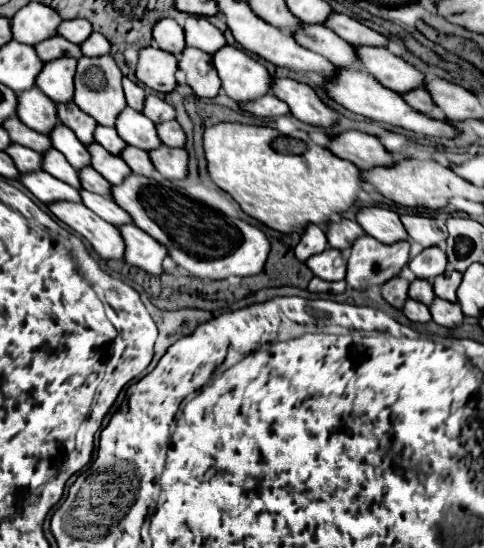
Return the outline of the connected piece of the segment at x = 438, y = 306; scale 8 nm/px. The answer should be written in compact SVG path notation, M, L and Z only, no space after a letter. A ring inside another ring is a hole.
M436 297L434 303L430 305L430 313L432 313L432 319L438 325L448 327L448 329L460 327L464 323L464 313L460 311L460 305L458 303L448 303L440 297Z

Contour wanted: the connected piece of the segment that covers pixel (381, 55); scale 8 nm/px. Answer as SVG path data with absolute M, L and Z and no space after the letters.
M356 47L364 69L398 93L424 87L426 75L384 47Z

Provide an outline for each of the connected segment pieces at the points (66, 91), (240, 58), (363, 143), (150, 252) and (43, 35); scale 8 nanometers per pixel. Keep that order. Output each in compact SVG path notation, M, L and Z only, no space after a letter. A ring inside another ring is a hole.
M72 57L48 61L40 71L40 75L36 77L36 87L42 89L54 103L68 103L72 101L74 73L76 73L76 59Z
M228 45L214 55L214 67L222 79L224 93L236 103L250 103L272 89L268 69L244 49Z
M346 131L342 135L336 135L328 149L334 155L352 161L362 171L370 167L388 167L396 163L378 137L360 131Z
M122 225L118 229L124 235L126 243L126 255L124 255L126 263L140 267L152 275L164 273L162 261L166 259L168 251L162 243L156 243L156 239L152 239L146 231L140 231L140 227L136 225Z
M32 1L22 7L10 23L16 41L36 45L48 37L56 37L56 27L60 27L62 17L52 7Z

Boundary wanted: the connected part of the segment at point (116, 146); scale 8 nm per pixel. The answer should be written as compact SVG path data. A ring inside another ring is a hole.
M98 125L96 131L94 131L94 135L96 135L96 143L100 143L104 149L108 149L114 155L118 155L118 151L124 151L124 147L126 147L124 139L120 139L118 131L112 129L112 127Z

